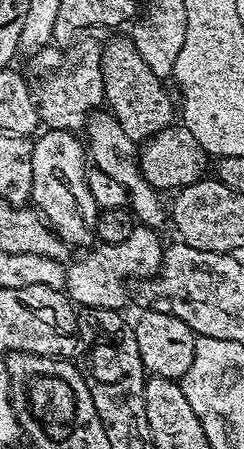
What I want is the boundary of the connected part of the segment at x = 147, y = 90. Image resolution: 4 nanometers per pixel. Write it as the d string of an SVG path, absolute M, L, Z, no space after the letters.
M131 37L112 38L108 43L105 41L100 51L100 63L107 109L112 111L118 124L122 124L122 132L126 132L131 142L143 144L162 132L162 128L173 125L174 98L172 102L171 96L164 91L165 83L142 60Z

